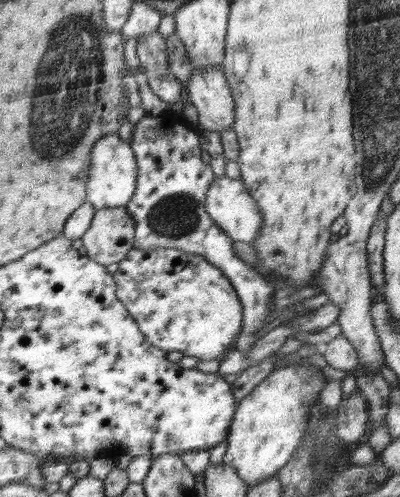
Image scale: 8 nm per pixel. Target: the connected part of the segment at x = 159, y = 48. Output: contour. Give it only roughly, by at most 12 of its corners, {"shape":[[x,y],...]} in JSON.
{"shape":[[138,38],[137,58],[147,75],[169,74],[165,38]]}

